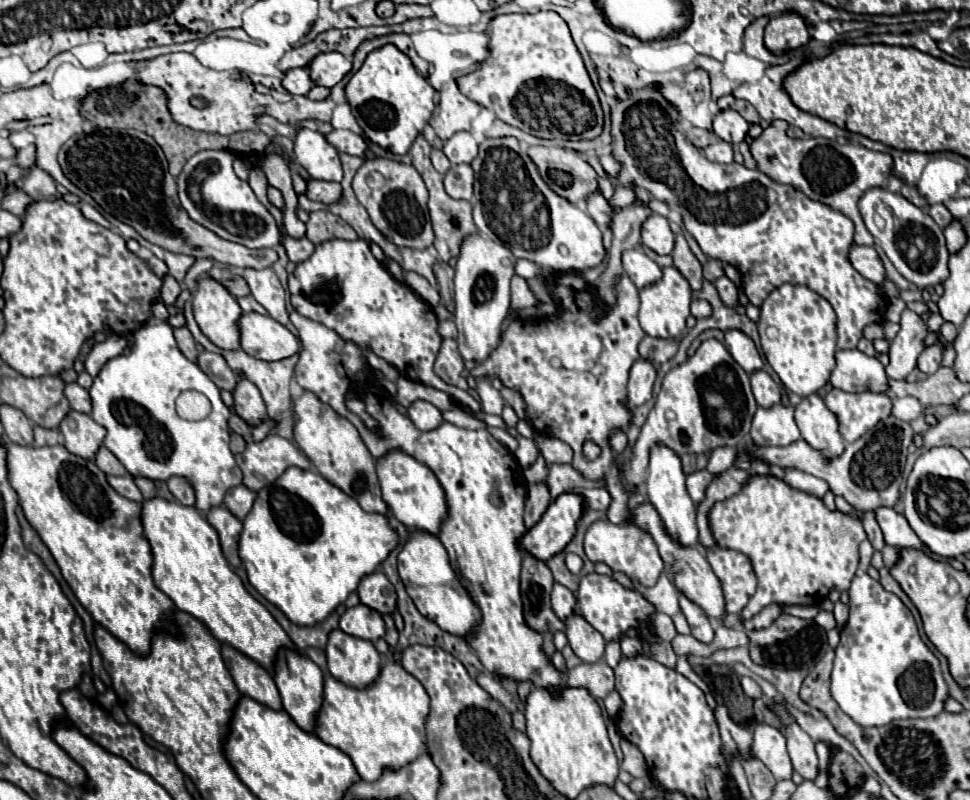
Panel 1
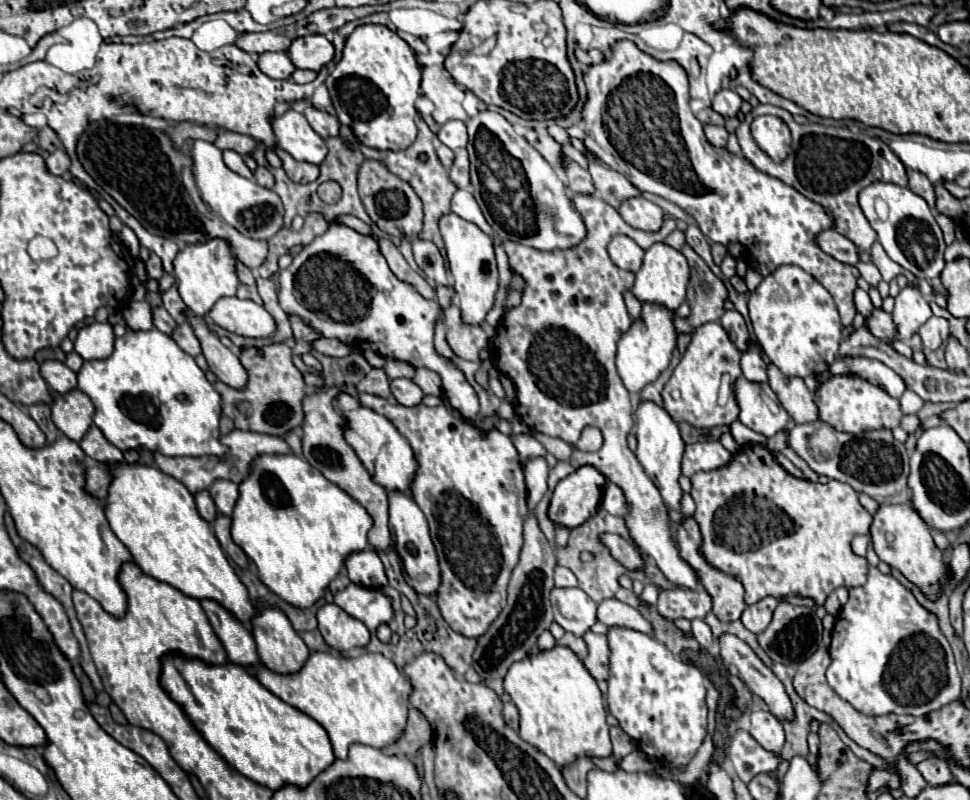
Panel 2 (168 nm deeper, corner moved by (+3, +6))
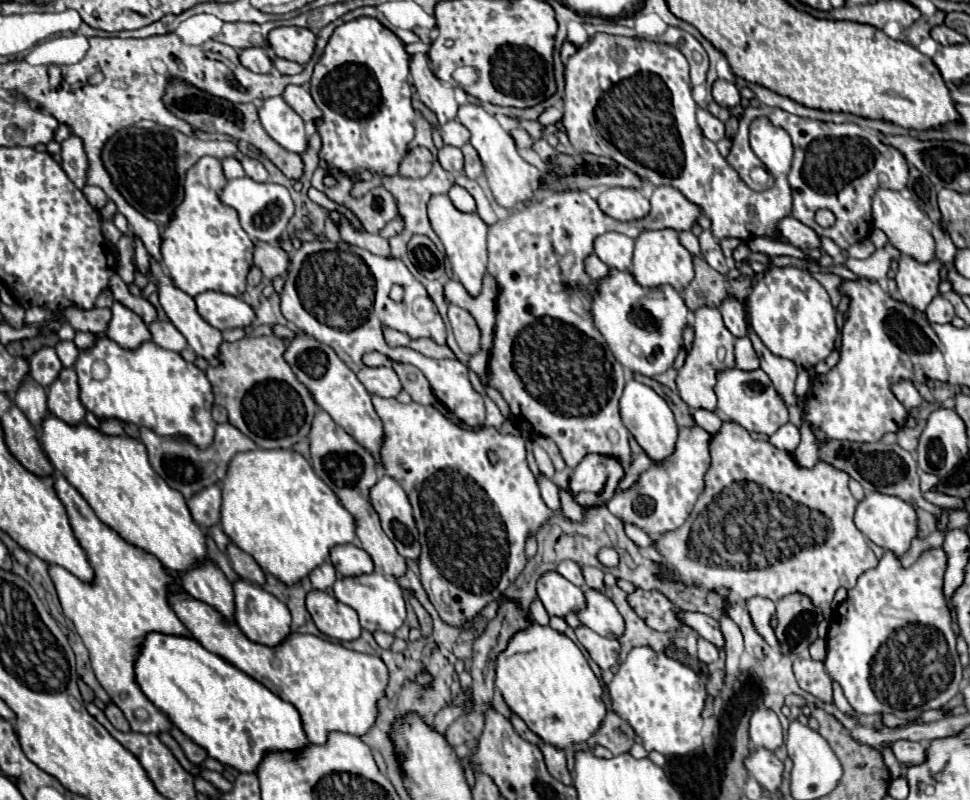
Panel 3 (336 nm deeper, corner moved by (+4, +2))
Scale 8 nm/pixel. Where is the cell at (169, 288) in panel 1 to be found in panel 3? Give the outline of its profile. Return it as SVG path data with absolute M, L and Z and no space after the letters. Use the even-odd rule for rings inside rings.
M134 236L132 242L134 242L134 248L136 248L136 266L138 266L140 272L144 272L148 276L148 252L146 252L146 248L144 248L144 244L138 236Z

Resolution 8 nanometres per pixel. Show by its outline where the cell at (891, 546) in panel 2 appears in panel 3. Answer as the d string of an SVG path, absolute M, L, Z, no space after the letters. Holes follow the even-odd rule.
M868 492L864 500L858 502L856 514L854 514L856 528L866 534L872 542L882 546L884 550L892 550L896 556L904 556L908 552L912 538L918 536L918 526L916 526L916 512L908 502L896 498L896 496L886 496L880 492Z

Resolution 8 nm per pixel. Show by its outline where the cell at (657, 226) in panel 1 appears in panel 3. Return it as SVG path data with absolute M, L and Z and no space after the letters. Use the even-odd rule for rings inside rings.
M606 188L598 194L596 202L604 214L622 222L644 218L650 210L648 198L634 188Z

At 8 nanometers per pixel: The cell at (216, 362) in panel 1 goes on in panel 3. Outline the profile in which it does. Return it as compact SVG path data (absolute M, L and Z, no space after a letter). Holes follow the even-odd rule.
M154 320L152 324L148 324L148 330L152 334L152 342L156 342L166 350L182 352L188 346L186 338L180 334L180 330L176 330L176 326L172 326L172 322Z

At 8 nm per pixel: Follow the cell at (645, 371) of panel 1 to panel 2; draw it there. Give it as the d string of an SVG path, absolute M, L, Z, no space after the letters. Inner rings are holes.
M643 302L643 318L633 322L629 332L621 336L617 342L617 372L631 394L639 394L647 384L657 380L657 376L669 366L671 352L677 346L677 334L673 330L669 310L661 310L661 306L645 306Z

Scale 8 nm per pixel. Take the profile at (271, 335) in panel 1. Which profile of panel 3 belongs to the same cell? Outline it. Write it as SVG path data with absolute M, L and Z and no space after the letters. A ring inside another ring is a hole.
M208 290L194 296L198 314L218 330L246 328L254 322L254 310L236 296Z

